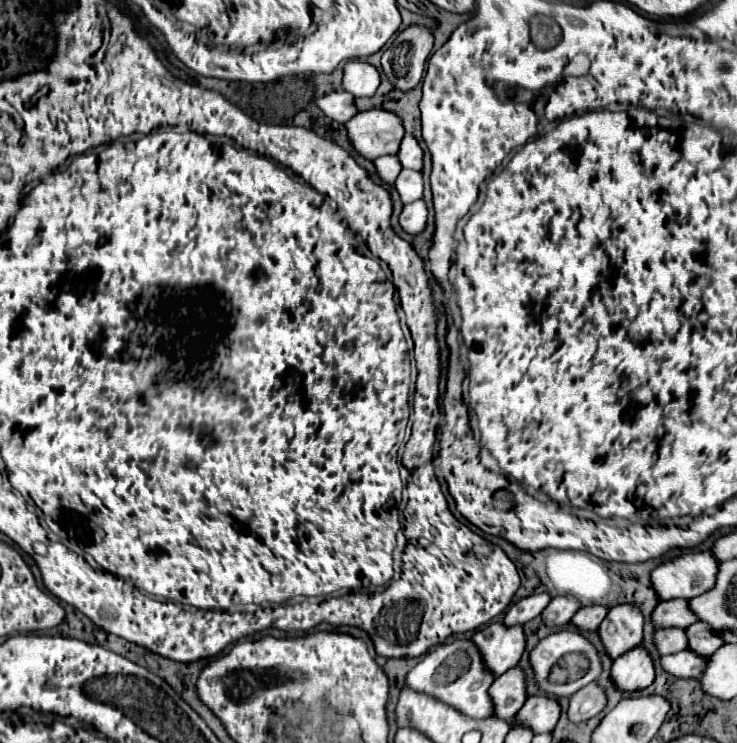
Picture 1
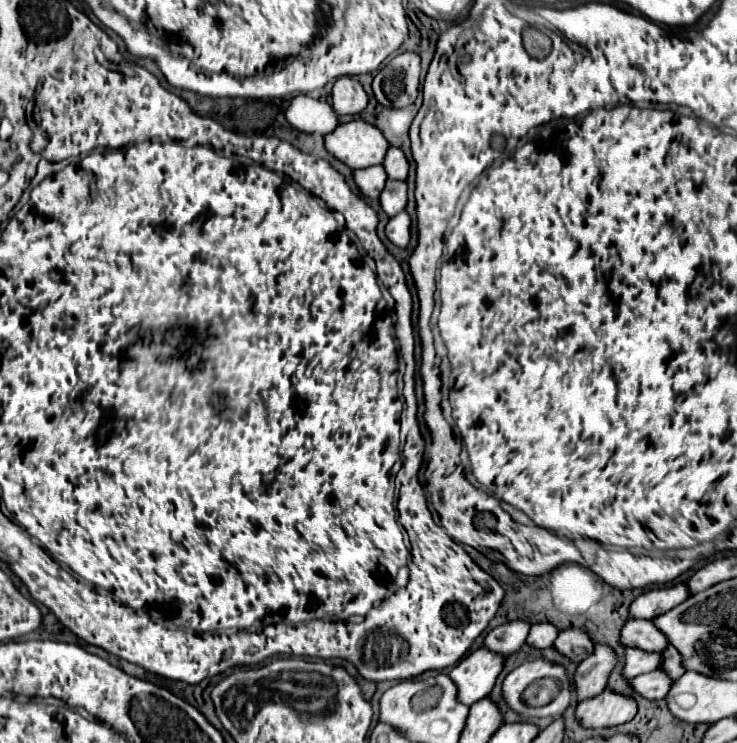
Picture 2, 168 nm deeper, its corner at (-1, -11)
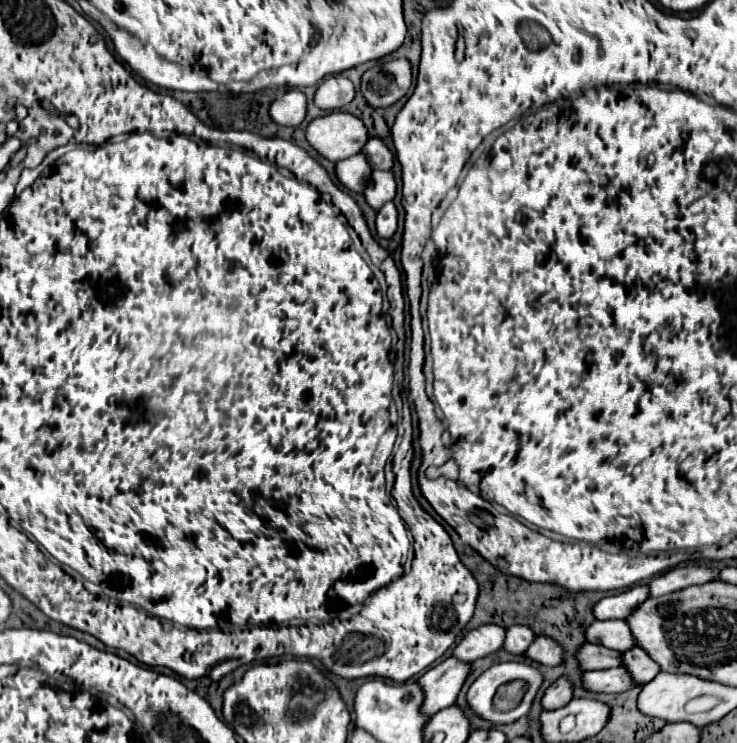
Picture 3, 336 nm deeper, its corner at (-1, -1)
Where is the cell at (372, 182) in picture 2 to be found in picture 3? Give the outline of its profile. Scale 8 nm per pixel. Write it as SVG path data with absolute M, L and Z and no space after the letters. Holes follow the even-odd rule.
M357 153L357 155L351 155L343 161L337 161L335 163L335 173L337 173L337 179L343 187L347 187L349 191L361 193L365 189L367 181L369 181L371 167L365 161L365 155Z

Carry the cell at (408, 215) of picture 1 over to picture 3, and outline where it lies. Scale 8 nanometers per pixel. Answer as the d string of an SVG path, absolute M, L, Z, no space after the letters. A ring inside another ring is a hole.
M389 201L387 205L383 205L377 213L377 219L375 219L375 229L377 229L377 235L379 237L393 237L393 233L397 231L397 209L393 205L393 201Z

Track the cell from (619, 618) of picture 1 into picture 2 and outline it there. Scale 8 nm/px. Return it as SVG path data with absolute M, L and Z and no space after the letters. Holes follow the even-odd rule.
M597 643L593 655L583 659L575 673L575 695L579 697L579 701L605 691L609 675L619 667L619 663L621 659L615 649L605 643Z

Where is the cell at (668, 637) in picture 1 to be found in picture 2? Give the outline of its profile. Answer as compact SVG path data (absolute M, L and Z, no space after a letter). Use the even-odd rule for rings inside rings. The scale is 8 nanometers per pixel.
M627 649L625 651L625 665L623 665L623 675L633 679L641 673L649 673L659 669L659 663L663 663L663 655L655 653L655 651L639 651L635 649Z

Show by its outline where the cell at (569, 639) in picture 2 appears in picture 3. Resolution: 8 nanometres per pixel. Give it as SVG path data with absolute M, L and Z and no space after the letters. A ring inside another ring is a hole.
M539 635L531 645L529 649L525 651L525 657L535 661L535 663L541 663L541 665L559 665L563 661L563 651L561 647L549 639L549 637L543 637Z

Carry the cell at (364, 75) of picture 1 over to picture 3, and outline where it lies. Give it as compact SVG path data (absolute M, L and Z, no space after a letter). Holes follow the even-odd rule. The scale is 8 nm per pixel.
M335 75L335 77L327 77L317 87L313 103L319 109L331 111L331 109L345 107L347 103L351 103L353 97L355 97L355 85L349 79L345 79L341 75Z

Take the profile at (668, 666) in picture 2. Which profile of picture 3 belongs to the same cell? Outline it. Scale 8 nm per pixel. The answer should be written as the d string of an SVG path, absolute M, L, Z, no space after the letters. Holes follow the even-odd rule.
M637 647L621 653L621 665L627 671L631 671L635 685L641 685L641 687L659 673L659 665L651 661L643 649L637 649Z

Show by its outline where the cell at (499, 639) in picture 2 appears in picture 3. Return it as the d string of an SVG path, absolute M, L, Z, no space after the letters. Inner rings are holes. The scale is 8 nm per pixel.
M481 625L473 631L469 631L461 643L453 649L455 659L463 661L463 663L473 663L481 657L487 657L495 651L499 651L499 647L503 645L503 637L505 637L505 629L499 625Z

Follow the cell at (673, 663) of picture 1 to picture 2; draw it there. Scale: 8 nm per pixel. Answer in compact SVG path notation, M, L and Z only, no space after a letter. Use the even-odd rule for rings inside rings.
M657 669L657 671L631 679L631 685L635 689L633 693L643 695L647 699L665 699L667 691L671 691L671 683L673 681L669 679L667 671L663 671L663 669Z

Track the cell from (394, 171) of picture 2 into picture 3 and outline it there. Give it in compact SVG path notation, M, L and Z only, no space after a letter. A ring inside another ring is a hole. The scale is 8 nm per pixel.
M367 139L367 147L363 147L363 153L367 157L367 163L371 165L371 169L385 169L389 171L393 167L393 155L391 151L383 145L381 139Z

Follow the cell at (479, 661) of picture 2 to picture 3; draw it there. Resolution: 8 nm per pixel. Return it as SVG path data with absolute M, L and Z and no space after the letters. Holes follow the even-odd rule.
M455 657L445 659L437 667L429 669L425 675L417 679L417 685L423 689L423 715L435 715L437 711L451 707L455 697L471 671L469 663L461 663Z

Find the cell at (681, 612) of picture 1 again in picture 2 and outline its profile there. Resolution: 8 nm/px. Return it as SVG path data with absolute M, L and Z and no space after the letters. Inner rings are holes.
M629 619L621 631L621 641L627 647L645 651L663 651L663 647L667 647L667 635L663 635L651 619Z

